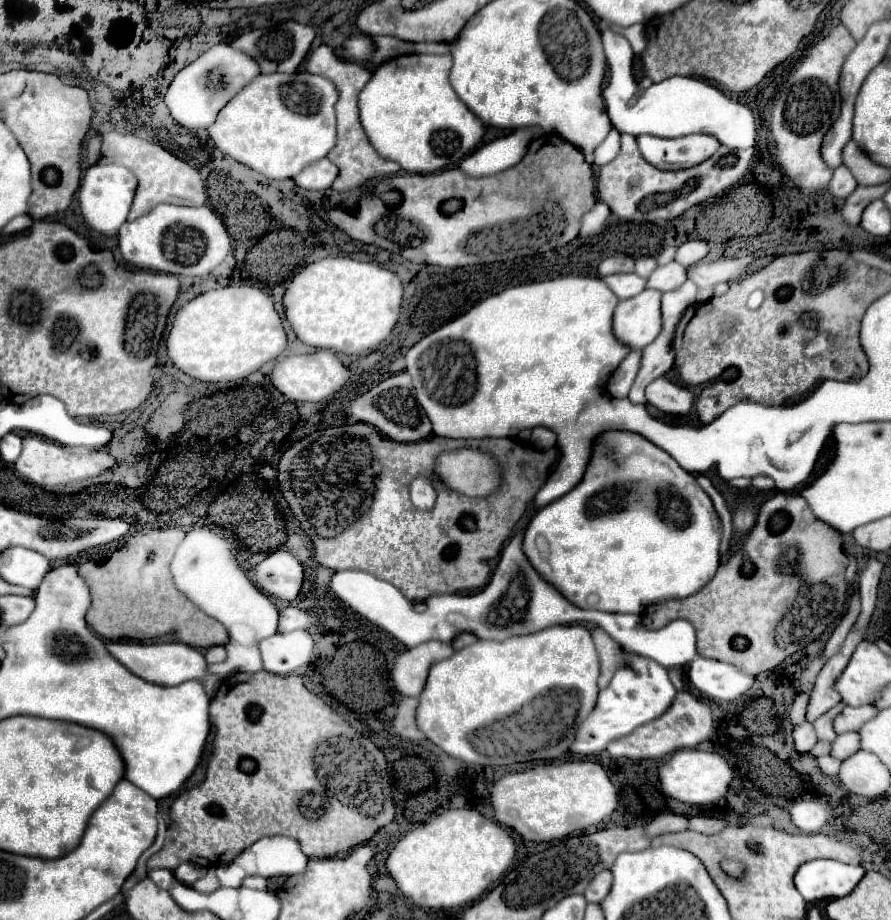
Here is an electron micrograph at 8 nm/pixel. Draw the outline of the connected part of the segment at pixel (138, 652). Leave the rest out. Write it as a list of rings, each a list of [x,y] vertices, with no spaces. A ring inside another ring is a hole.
[[[105,642],[109,654],[119,660],[127,670],[131,670],[137,676],[147,676],[149,680],[155,680],[155,684],[181,684],[185,680],[199,680],[203,682],[209,698],[213,698],[213,684],[217,676],[213,676],[207,670],[207,662],[201,652],[187,644],[135,644],[135,642]]]

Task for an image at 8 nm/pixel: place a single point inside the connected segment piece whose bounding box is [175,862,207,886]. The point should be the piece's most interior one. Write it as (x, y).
(186, 873)

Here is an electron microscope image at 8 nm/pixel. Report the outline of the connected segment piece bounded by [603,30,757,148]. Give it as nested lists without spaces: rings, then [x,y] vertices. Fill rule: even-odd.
[[[613,30],[603,32],[603,46],[609,60],[609,84],[603,88],[603,100],[613,126],[621,134],[631,136],[651,134],[659,138],[709,134],[729,148],[751,148],[755,144],[757,126],[751,108],[731,100],[715,86],[683,88],[683,104],[667,104],[667,100],[663,100],[663,82],[661,82],[659,86],[649,86],[647,90],[643,90],[637,104],[629,104],[639,92],[639,84],[633,76],[633,50],[625,50],[625,36],[617,36],[613,34]]]

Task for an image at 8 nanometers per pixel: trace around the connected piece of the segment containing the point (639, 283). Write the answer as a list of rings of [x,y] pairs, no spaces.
[[[613,274],[613,276],[605,276],[603,282],[615,292],[615,296],[619,300],[637,296],[647,286],[647,280],[641,276],[635,276],[635,274]]]

